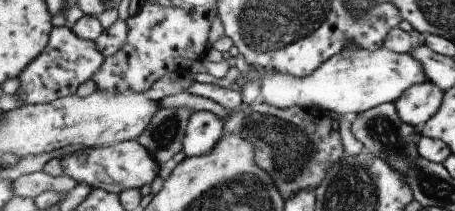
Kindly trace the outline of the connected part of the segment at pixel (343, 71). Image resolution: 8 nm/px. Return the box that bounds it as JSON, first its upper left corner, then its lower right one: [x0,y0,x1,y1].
[260,47,428,117]

